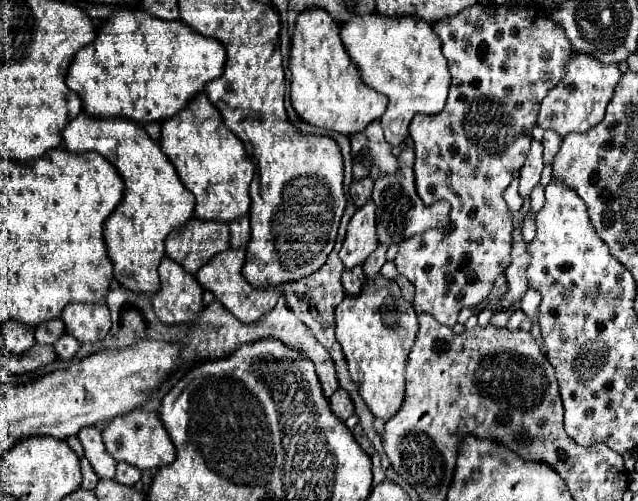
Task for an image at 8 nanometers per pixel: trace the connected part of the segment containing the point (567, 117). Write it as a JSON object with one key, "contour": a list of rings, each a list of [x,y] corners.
{"contour":[[[573,50],[569,54],[565,68],[567,68],[565,76],[541,100],[539,114],[537,114],[537,124],[541,128],[555,130],[559,136],[565,136],[569,132],[583,132],[599,124],[603,120],[605,106],[611,100],[613,90],[621,76],[621,70],[617,64],[603,64],[593,54],[583,54],[579,50]]]}

